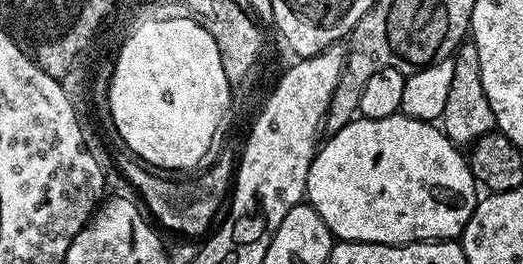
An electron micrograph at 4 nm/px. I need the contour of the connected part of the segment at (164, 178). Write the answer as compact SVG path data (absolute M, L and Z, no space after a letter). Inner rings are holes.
M119 146L119 150L113 154L113 157L115 166L125 179L126 185L128 187L131 185L143 197L142 205L146 213L160 227L168 226L169 229L176 230L179 236L195 236L191 234L203 233L206 235L212 229L216 221L215 213L222 206L224 209L228 201L229 191L233 186L233 175L237 169L236 159L230 158L227 154L221 155L204 174L176 172L151 166L138 158L132 150L123 150L123 146ZM211 221L213 221L212 226Z

